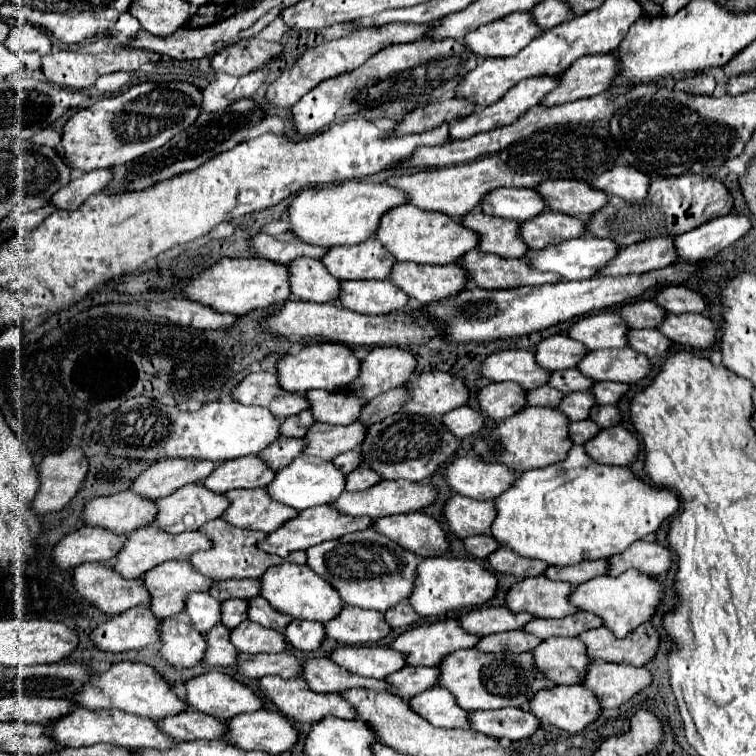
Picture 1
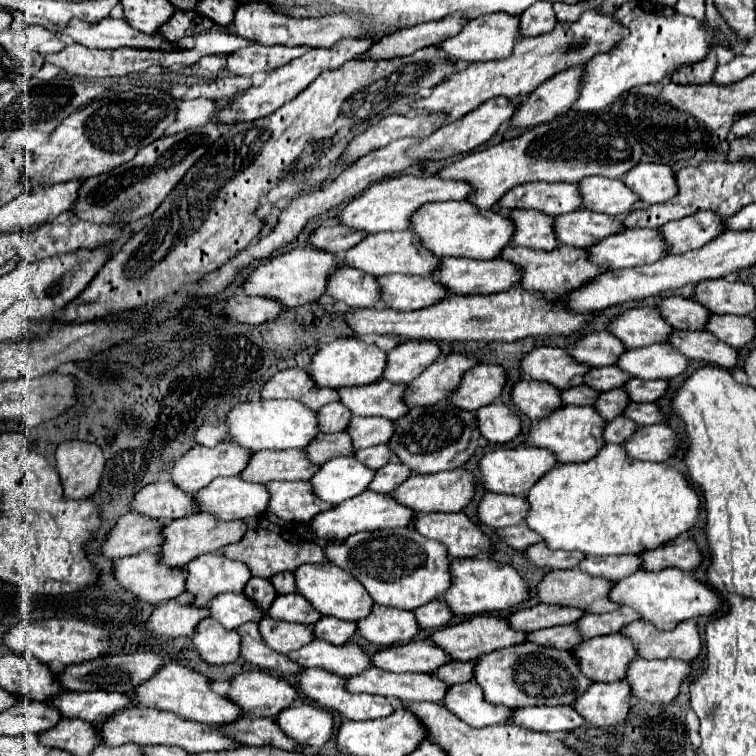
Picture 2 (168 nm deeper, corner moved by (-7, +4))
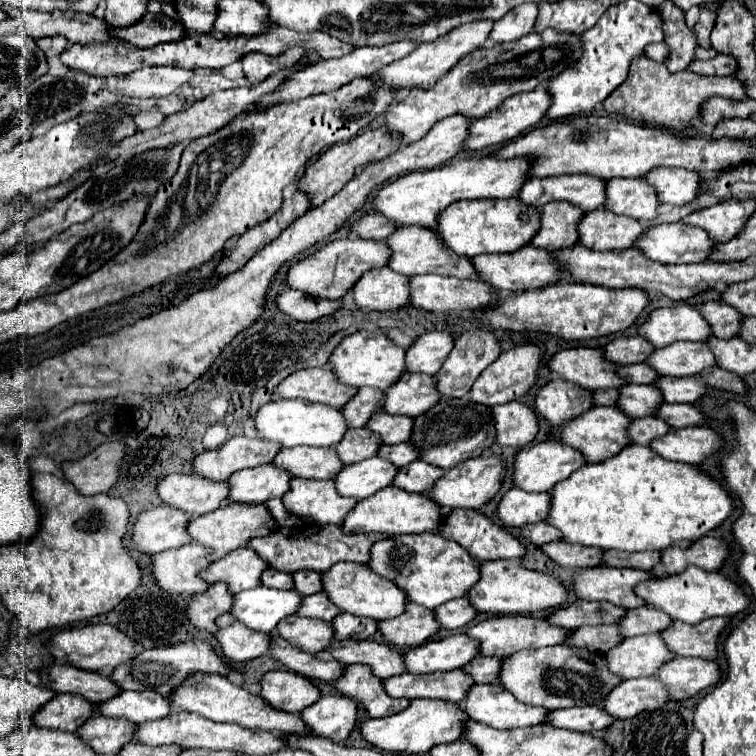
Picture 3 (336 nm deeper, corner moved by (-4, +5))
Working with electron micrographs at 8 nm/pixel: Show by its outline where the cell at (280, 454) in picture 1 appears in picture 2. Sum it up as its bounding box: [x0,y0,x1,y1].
[308,431,356,463]

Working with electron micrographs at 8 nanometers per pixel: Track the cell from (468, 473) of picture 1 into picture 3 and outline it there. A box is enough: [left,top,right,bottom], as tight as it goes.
[513,440,585,492]

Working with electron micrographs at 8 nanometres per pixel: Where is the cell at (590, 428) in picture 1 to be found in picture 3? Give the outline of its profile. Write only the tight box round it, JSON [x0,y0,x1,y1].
[627,416,669,444]

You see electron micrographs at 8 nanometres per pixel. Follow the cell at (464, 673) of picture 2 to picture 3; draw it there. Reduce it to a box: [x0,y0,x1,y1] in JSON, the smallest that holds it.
[461,656,501,682]

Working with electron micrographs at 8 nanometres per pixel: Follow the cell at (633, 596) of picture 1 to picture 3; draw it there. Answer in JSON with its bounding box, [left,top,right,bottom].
[633,566,749,624]

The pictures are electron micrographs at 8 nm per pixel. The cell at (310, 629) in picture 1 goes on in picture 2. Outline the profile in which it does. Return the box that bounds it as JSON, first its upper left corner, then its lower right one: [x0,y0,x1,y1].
[314,617,356,645]

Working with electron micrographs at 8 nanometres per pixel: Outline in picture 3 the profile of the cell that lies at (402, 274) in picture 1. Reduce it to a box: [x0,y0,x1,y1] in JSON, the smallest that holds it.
[471,244,559,292]

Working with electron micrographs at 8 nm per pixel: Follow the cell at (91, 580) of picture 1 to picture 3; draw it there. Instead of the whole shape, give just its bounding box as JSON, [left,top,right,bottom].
[149,544,209,594]

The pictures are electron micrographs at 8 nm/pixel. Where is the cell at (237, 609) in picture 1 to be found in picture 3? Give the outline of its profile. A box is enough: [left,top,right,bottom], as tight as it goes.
[261,568,293,590]

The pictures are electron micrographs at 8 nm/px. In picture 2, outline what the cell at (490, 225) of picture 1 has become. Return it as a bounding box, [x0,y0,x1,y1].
[512,209,556,249]

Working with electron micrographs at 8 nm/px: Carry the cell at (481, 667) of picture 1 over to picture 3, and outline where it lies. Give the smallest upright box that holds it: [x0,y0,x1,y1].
[499,646,621,710]

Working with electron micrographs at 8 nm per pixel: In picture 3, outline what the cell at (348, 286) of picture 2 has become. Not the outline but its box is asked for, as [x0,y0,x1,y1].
[351,268,409,312]

